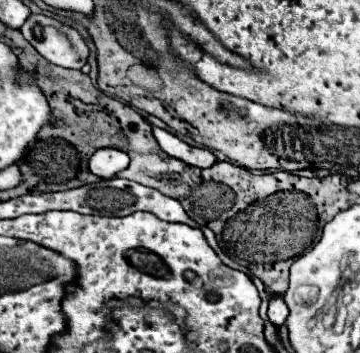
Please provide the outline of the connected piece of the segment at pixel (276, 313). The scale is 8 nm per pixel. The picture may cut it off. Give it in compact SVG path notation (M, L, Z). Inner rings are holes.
M278 293L278 295L270 297L268 319L270 319L276 327L280 327L280 325L286 321L286 317L288 317L288 305L286 305L286 301L284 301L284 295Z

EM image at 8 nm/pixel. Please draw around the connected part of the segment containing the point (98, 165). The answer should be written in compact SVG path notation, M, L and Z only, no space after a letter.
M98 149L92 157L90 157L90 171L102 179L112 179L118 171L126 169L130 163L128 153L118 151L118 149Z

